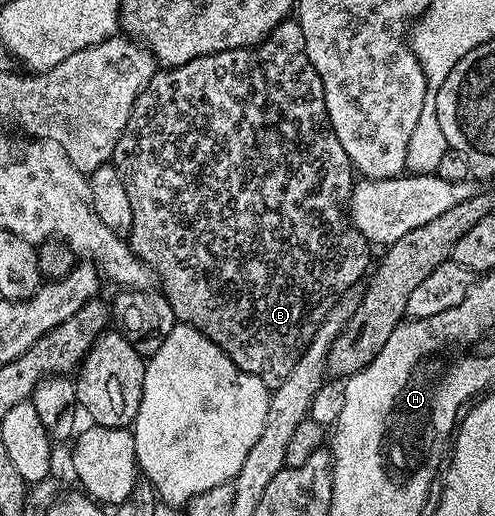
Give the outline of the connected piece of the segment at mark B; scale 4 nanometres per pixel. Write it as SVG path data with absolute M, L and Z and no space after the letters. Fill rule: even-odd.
M298 20L282 21L260 45L253 45L249 49L230 49L213 55L201 55L184 65L163 67L156 71L149 79L148 85L137 95L136 102L133 103L132 113L129 115L125 129L121 131L120 139L116 143L113 164L115 170L121 175L121 183L125 183L125 195L129 195L129 207L133 207L133 223L129 232L130 247L136 256L155 272L158 284L160 286L163 284L161 292L166 297L169 307L173 307L176 322L191 325L197 331L201 331L201 335L213 339L213 343L217 343L217 347L221 347L221 351L225 351L225 355L229 355L229 359L233 359L233 363L237 363L237 367L241 367L241 371L245 371L249 375L257 375L262 381L278 383L286 379L289 371L293 371L293 367L297 367L297 359L301 359L301 355L306 351L307 344L313 339L317 327L326 319L327 312L339 302L341 297L348 296L352 292L351 288L359 280L360 284L368 276L369 266L372 264L372 246L363 238L361 231L357 231L357 227L351 224L351 218L345 208L351 200L351 190L353 188L351 160L349 155L345 155L345 147L341 147L341 139L337 139L337 135L331 126L331 120L327 114L325 99L323 98L321 79L317 75L313 63L309 63L309 55L305 51L305 35L301 31Z

